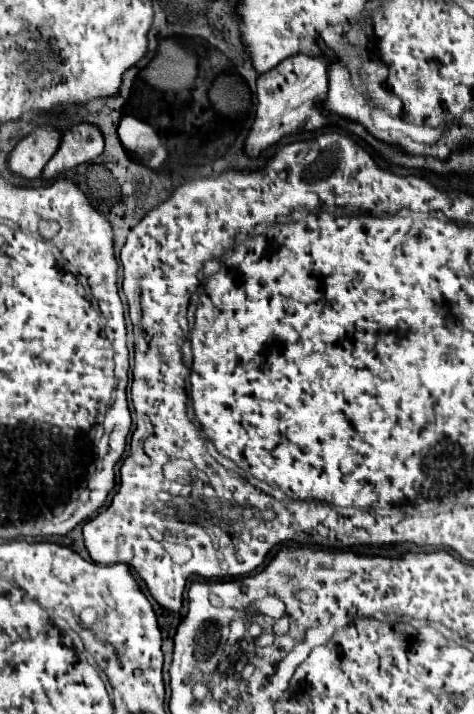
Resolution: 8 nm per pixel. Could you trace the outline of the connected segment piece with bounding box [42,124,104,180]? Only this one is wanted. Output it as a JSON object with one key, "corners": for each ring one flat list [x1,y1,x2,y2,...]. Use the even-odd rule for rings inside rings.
{"corners":[[78,124,62,136,62,142,50,162,44,166,42,178,52,180,58,174,72,170,80,164,94,162,104,150,104,140,98,128,90,124]]}

